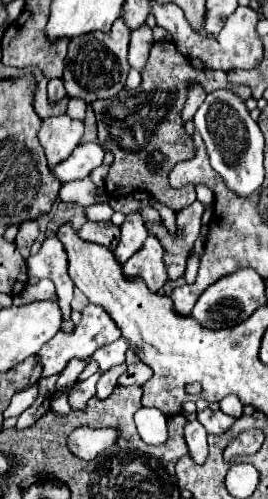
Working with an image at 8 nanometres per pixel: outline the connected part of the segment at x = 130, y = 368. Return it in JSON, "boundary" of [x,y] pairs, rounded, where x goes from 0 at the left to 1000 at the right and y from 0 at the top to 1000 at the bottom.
{"boundary":[[[474,703],[474,747],[444,756],[444,772],[534,772],[549,760],[563,760],[571,743],[504,711],[504,703]]]}

